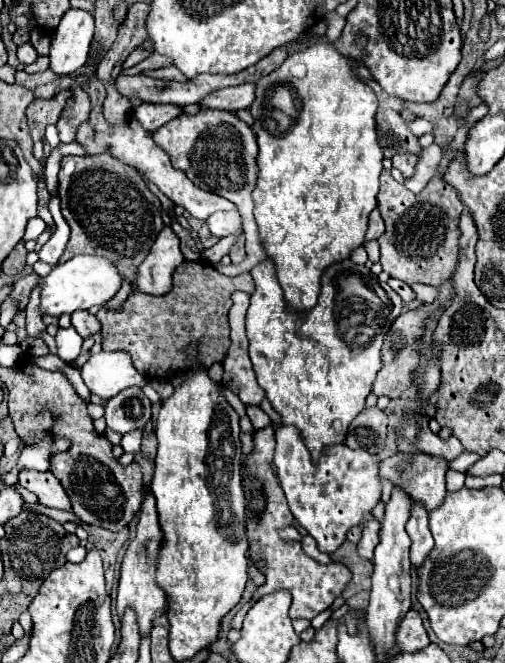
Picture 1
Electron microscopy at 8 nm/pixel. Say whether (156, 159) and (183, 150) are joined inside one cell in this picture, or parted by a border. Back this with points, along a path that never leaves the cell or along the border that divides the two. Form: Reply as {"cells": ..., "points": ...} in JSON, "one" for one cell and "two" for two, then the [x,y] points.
{"cells":"two","points":[[152,132],[153,141],[169,155],[171,165],[174,168],[186,173],[187,177],[198,188],[217,194]]}

